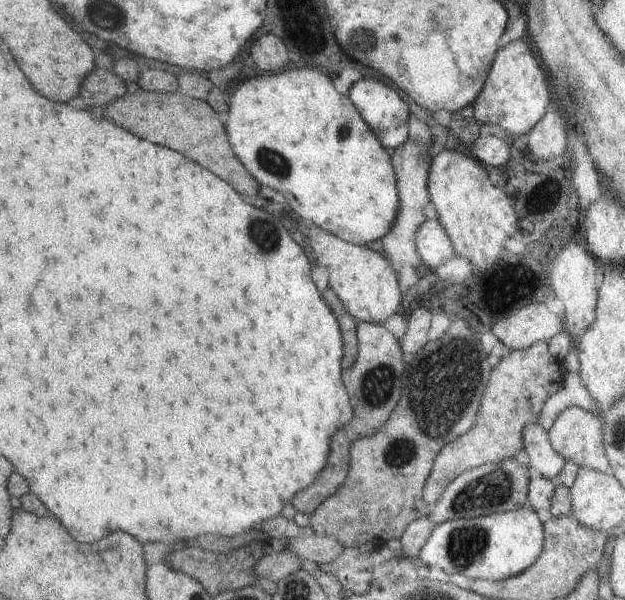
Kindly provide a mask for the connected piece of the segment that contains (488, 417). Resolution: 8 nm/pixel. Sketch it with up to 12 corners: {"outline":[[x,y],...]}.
{"outline":[[546,341],[492,370],[480,422],[435,458],[435,505],[461,474],[514,457],[565,385]]}

